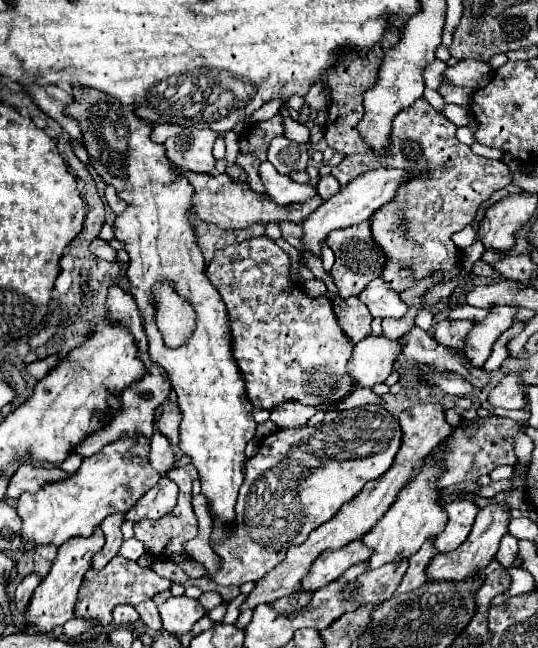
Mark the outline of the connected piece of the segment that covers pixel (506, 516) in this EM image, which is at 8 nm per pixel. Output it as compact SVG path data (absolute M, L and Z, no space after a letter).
M488 504L484 508L480 508L472 532L466 538L466 542L462 542L456 550L446 552L446 554L436 554L428 566L428 580L450 580L450 582L462 582L466 576L476 574L478 570L486 568L492 560L494 554L498 552L498 544L500 538L508 532L508 522L510 522L510 506L506 504Z

